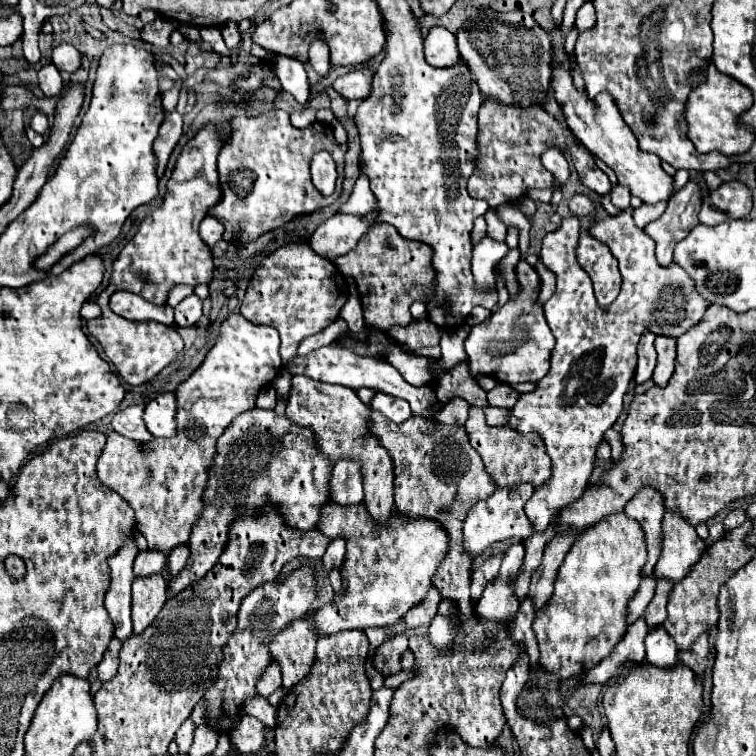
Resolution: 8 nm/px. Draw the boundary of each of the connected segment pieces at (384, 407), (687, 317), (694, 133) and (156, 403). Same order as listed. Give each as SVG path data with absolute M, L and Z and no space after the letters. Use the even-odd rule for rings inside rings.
M377 393L377 395L371 399L369 407L373 407L375 411L379 411L381 415L385 415L389 421L393 421L393 423L397 423L397 425L403 423L403 421L407 421L407 419L411 417L411 407L409 407L407 401L389 397L389 395L385 395L385 393Z
M631 207L621 211L615 217L609 217L605 221L597 221L591 227L591 233L609 245L611 253L619 261L619 269L623 269L623 285L621 293L615 299L615 303L609 309L599 309L595 297L593 297L593 285L589 275L579 267L575 259L575 247L577 247L577 237L579 237L579 221L563 221L563 227L557 231L551 231L543 237L543 247L541 247L541 261L549 267L549 271L555 273L557 277L557 289L549 303L543 307L547 323L551 331L555 331L555 349L551 357L551 369L549 373L539 381L539 387L535 393L523 393L517 401L517 405L511 409L511 421L509 425L515 427L521 433L537 431L547 445L549 457L553 461L553 475L547 485L539 487L539 491L551 491L551 515L559 515L561 509L569 507L573 501L577 501L585 487L587 481L593 473L595 465L595 453L597 445L601 443L603 435L607 429L613 427L613 423L619 419L623 413L623 395L627 393L627 387L635 375L637 367L637 343L639 337L645 329L653 331L655 335L671 335L679 337L683 335L689 325L693 327L699 323L703 317L705 309L709 307L703 297L697 295L691 279L687 279L685 271L671 263L669 267L661 267L655 259L655 243L651 237L645 235L643 229L635 227L631 219Z
M707 59L707 65L703 65L703 69L705 69L705 81L699 83L697 87L691 87L691 93L685 103L687 135L701 153L719 151L727 157L743 155L751 149L755 133L749 127L737 125L737 117L751 107L753 103L751 91L745 85L741 85L737 79L723 75L711 59Z
M175 391L159 393L155 399L147 401L147 411L143 415L147 429L153 437L175 437L177 435L177 395Z

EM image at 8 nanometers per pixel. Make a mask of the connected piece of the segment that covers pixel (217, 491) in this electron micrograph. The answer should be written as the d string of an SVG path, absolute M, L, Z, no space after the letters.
M249 409L235 417L217 439L215 467L211 469L203 497L205 509L189 539L191 555L181 573L169 577L169 595L177 595L199 581L217 563L227 543L229 521L235 515L243 515L245 509L255 513L263 505L273 503L291 527L299 527L301 531L315 529L319 507L329 501L331 467L333 463L325 455L319 455L311 431L295 427L287 417L277 417L275 411L265 409Z

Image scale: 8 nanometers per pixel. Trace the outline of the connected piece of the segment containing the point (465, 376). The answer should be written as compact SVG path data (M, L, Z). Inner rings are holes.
M469 359L461 361L461 365L455 365L449 373L445 373L437 385L435 393L439 395L439 401L445 405L455 397L465 399L473 407L485 407L487 405L487 393L479 387L475 377L469 373Z

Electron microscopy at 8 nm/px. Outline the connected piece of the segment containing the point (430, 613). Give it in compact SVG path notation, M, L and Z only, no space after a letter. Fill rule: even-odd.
M433 587L433 589L427 593L427 599L423 599L423 603L417 603L417 605L405 615L407 627L415 629L415 627L421 627L421 625L427 625L427 623L435 617L435 613L437 613L439 601L441 601L441 593Z

